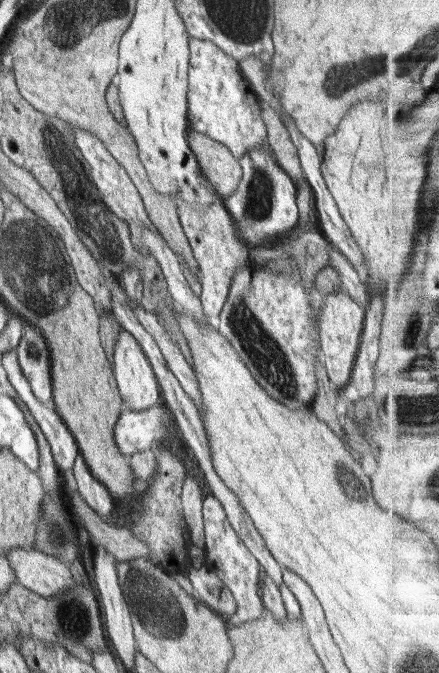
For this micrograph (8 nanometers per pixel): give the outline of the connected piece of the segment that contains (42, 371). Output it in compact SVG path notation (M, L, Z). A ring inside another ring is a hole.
M24 322L23 335L16 348L18 364L34 396L42 404L54 404L51 386L50 350L42 332Z

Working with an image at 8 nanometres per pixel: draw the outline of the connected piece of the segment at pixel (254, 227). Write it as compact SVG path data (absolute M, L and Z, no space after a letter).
M254 148L239 159L242 176L236 192L221 196L224 206L236 224L239 240L248 250L257 246L280 245L287 233L299 222L297 190L292 178L264 148Z

